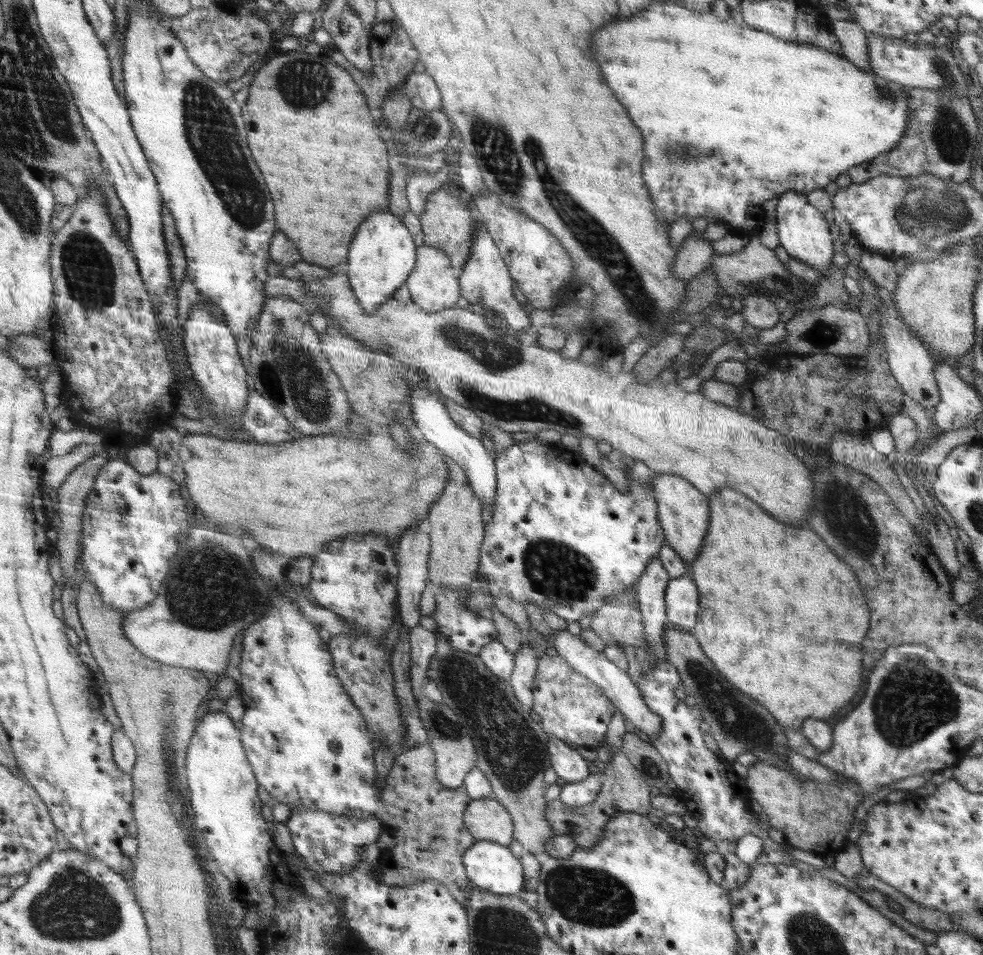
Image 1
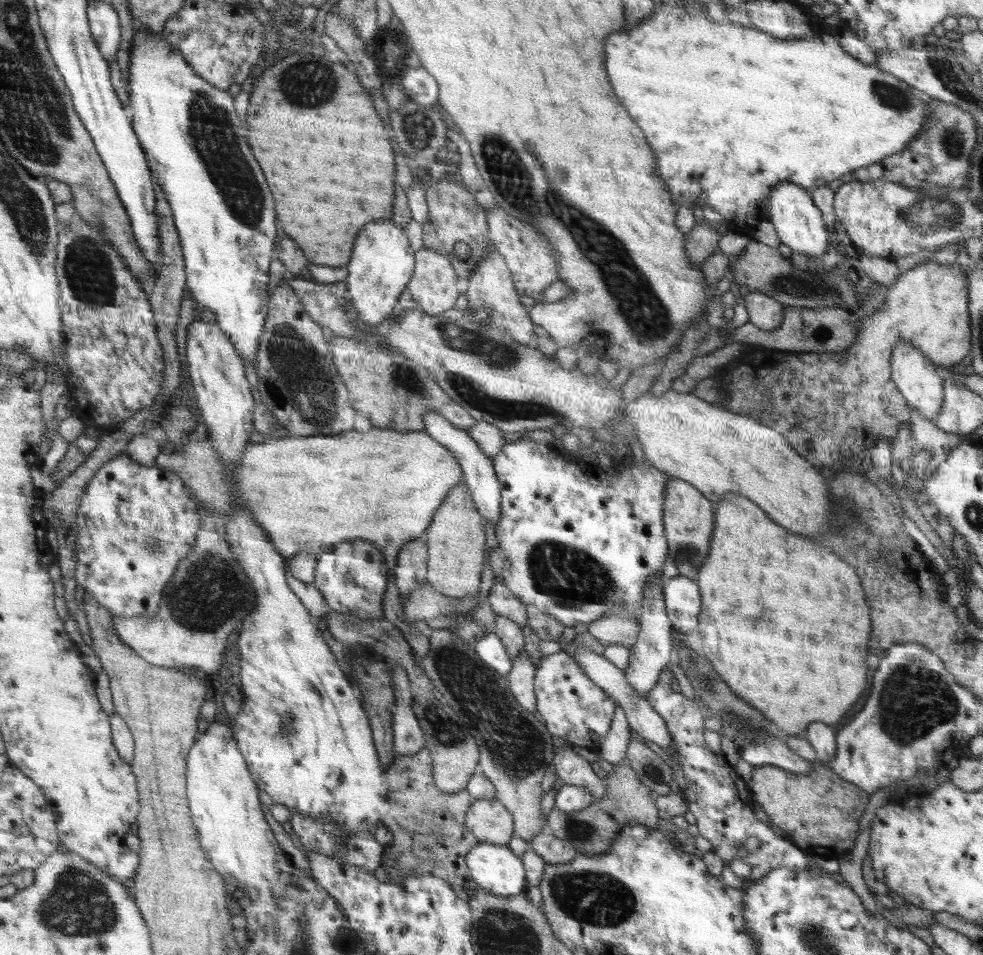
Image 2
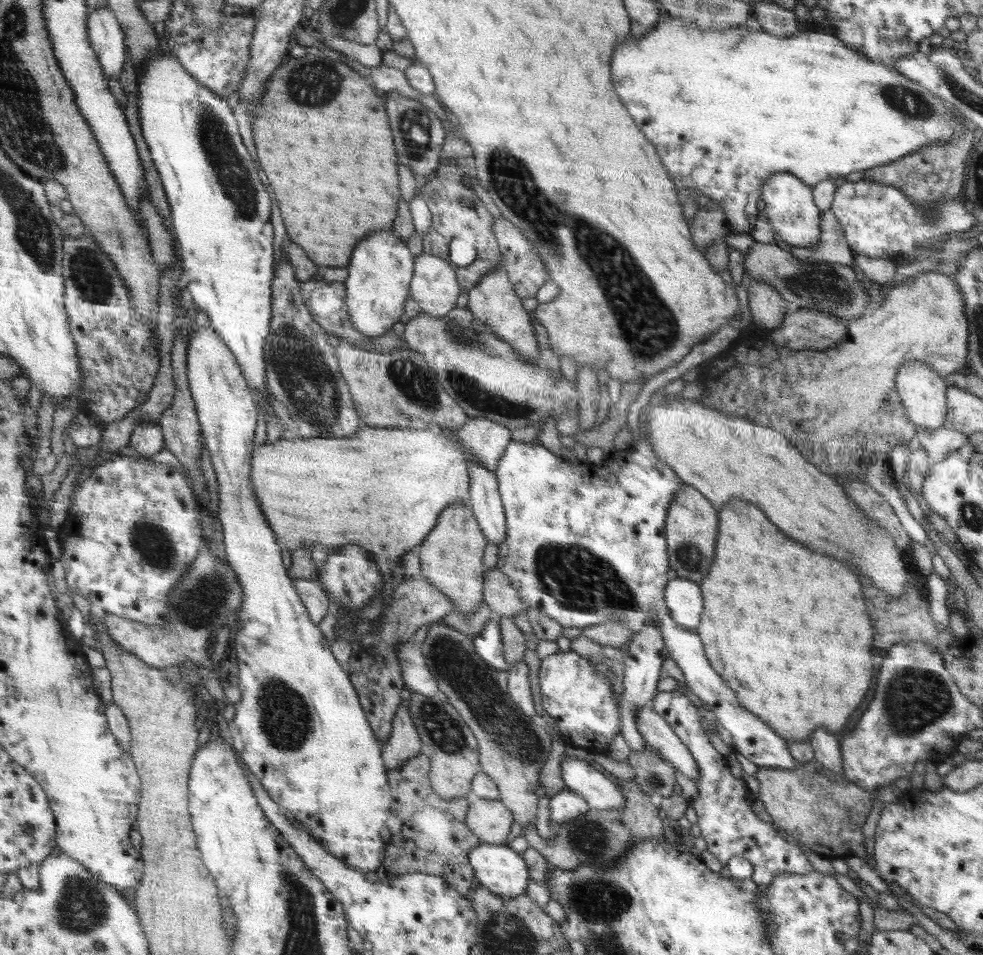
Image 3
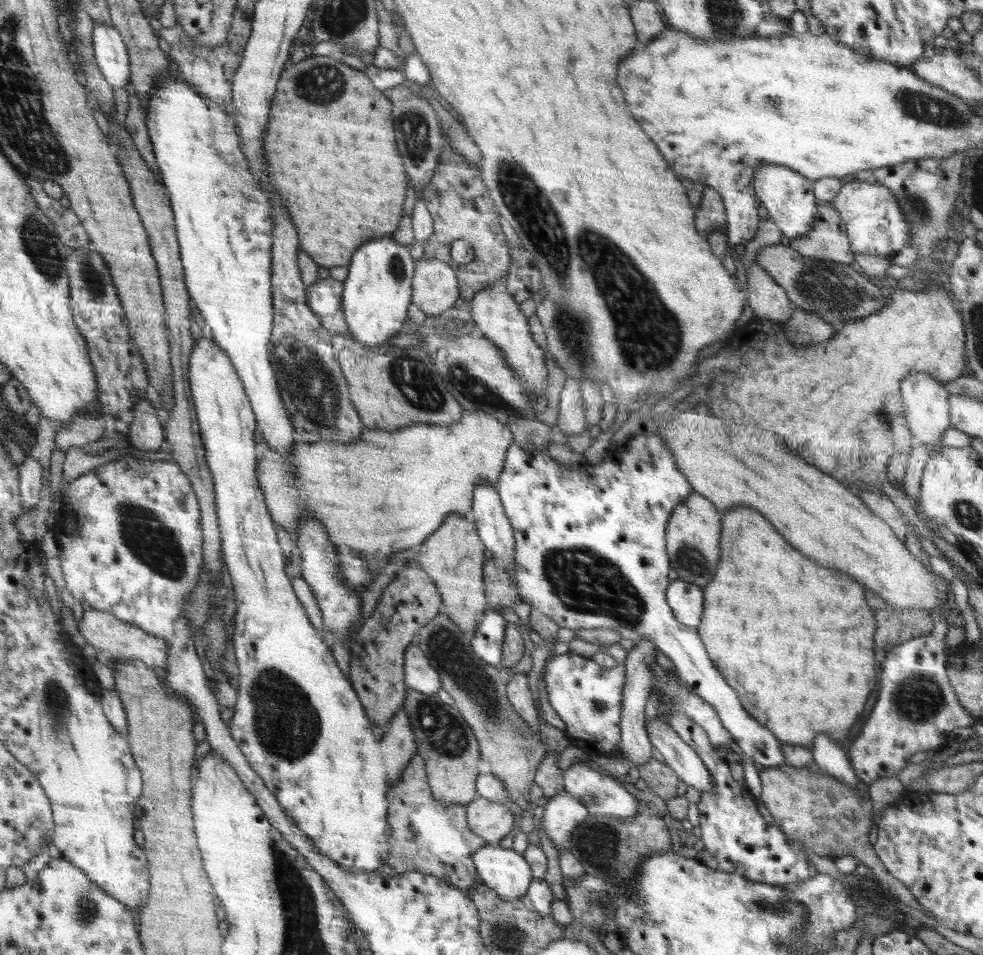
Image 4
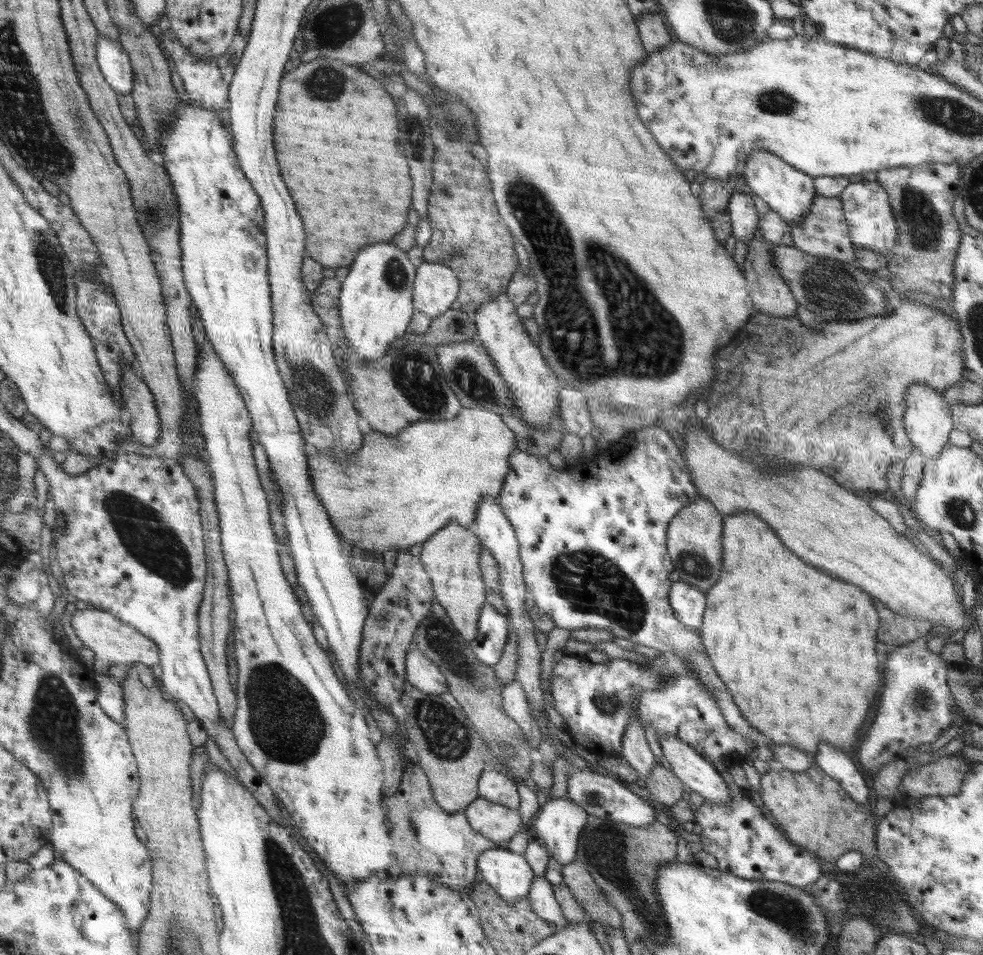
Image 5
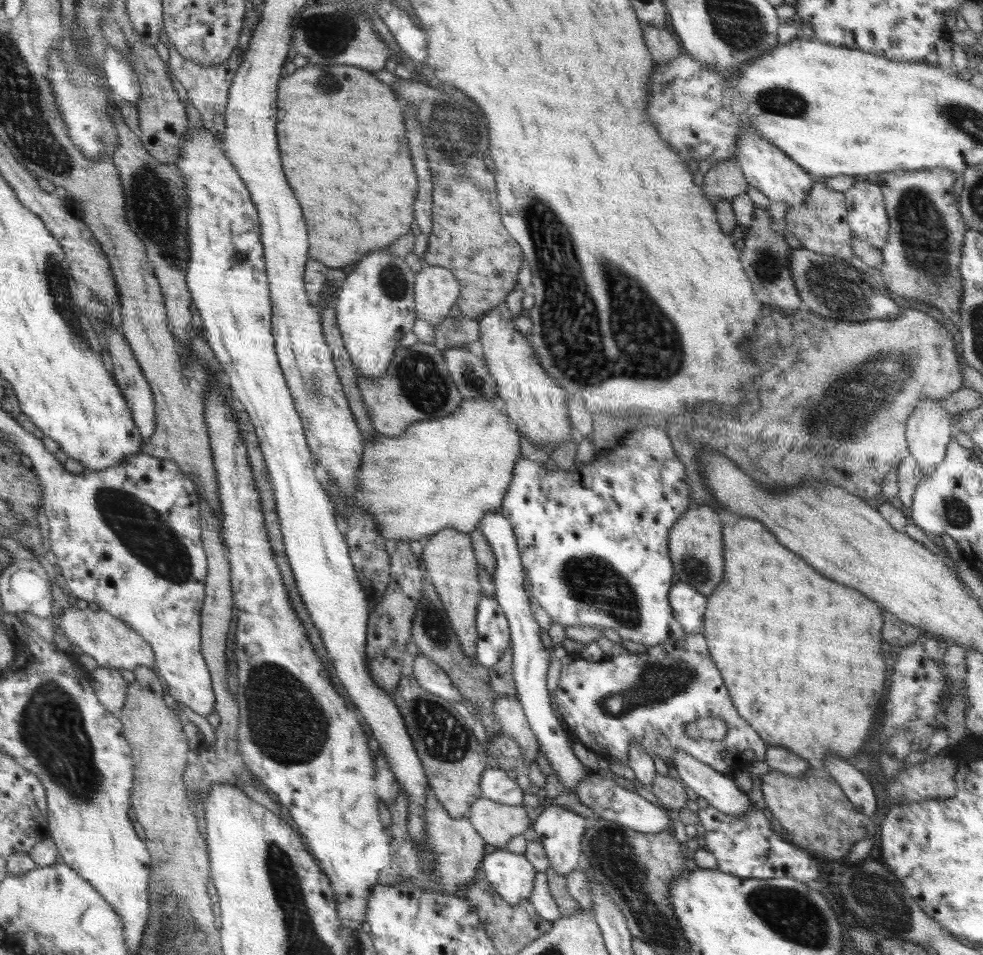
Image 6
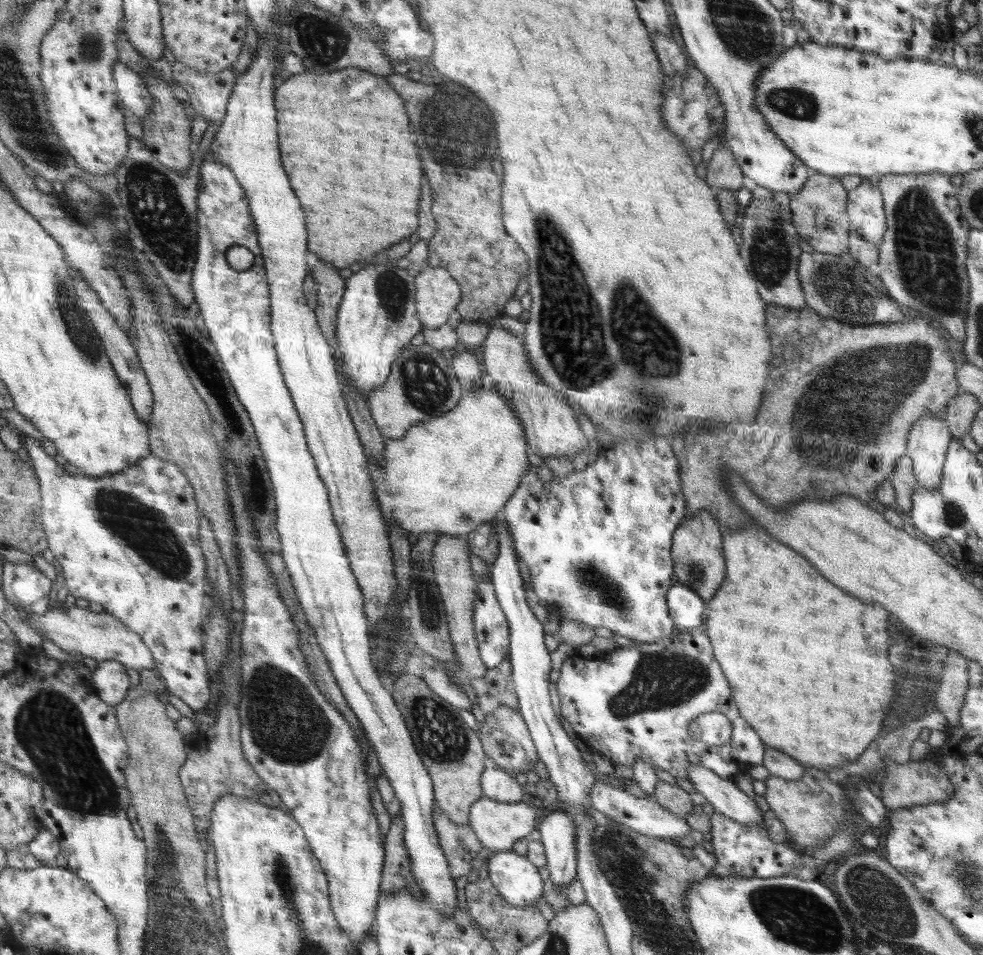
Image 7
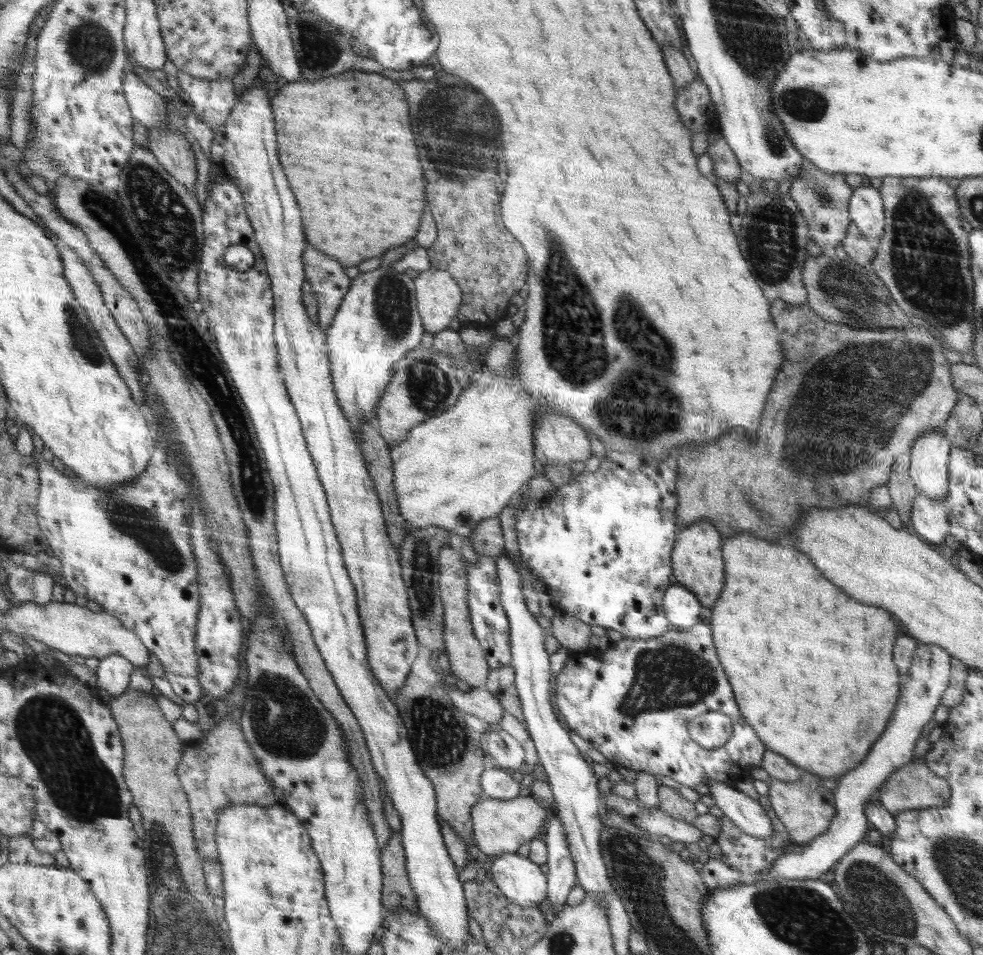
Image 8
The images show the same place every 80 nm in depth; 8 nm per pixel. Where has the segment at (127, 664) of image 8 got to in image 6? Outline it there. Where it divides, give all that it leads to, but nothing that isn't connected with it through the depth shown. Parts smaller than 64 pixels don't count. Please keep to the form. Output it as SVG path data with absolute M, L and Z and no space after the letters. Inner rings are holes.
M98 667L90 674L92 688L108 712L118 712L125 703L129 685L116 668Z

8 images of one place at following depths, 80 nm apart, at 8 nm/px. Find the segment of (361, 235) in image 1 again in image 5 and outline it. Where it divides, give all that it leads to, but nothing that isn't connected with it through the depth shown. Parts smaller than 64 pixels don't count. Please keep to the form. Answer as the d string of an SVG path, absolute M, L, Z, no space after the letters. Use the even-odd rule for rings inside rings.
M372 244L370 248L362 248L357 259L350 265L349 273L341 281L339 310L345 337L353 346L351 356L360 357L365 363L372 365L390 352L393 345L399 343L407 332L408 324L412 320L412 282L414 282L414 266L408 262L402 249L392 244Z

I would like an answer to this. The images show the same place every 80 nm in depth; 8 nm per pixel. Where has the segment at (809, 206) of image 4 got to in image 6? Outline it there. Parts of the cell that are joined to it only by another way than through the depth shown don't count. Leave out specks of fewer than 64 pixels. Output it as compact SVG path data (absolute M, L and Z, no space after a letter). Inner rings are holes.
M740 131L736 146L736 162L749 187L758 189L772 202L785 202L788 207L798 206L806 200L815 178L792 161L786 153L766 141L758 131Z

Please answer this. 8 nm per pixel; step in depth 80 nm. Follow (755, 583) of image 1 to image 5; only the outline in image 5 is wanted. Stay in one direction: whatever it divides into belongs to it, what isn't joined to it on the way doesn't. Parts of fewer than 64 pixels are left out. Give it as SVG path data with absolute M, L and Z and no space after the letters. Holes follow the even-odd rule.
M701 496L681 508L680 512L669 522L668 553L680 581L696 587L703 593L708 590L705 598L706 611L703 615L702 626L698 630L699 638L707 652L707 657L712 660L712 666L714 666L716 674L722 678L722 683L726 685L728 692L733 696L742 716L750 724L754 724L754 728L764 733L764 736L774 745L792 746L796 750L812 756L818 752L820 742L828 742L836 750L845 753L851 750L858 740L858 730L860 730L860 726L866 718L866 712L872 704L872 698L876 696L876 690L880 688L880 672L878 672L880 664L878 664L878 658L876 658L876 632L879 630L881 620L874 607L872 597L859 586L846 584L846 582L842 582L842 579L836 580L834 576L822 574L820 570L802 562L794 552L790 552L780 542L776 532L764 520L754 516L752 512L740 512L740 514L723 516L708 499Z

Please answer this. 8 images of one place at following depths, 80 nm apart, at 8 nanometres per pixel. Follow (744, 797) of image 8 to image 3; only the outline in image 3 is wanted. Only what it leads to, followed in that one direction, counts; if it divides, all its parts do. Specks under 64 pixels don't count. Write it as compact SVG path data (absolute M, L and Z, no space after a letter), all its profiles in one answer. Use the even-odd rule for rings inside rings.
M650 705L643 706L635 714L637 729L644 736L648 748L654 747L667 758L682 774L695 782L698 765L686 745L682 744L670 725Z

